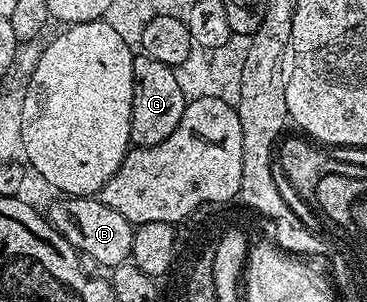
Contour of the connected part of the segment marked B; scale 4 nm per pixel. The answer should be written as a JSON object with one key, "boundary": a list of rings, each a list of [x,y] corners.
{"boundary":[[[70,196],[56,198],[47,205],[48,221],[70,242],[72,247],[96,258],[100,266],[111,270],[120,264],[129,263],[134,242],[134,227],[131,221],[122,218],[118,210],[110,210],[99,198]]]}

